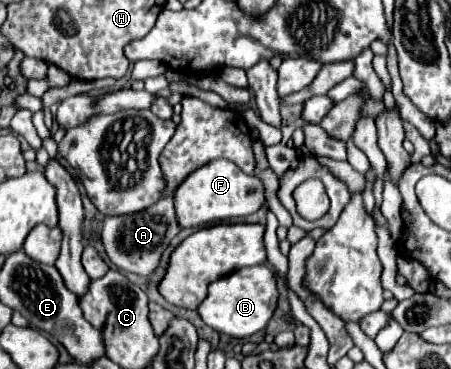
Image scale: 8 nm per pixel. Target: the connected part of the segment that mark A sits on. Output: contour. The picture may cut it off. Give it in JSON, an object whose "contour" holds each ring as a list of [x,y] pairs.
{"contour":[[[172,192],[166,194],[164,198],[160,198],[160,202],[156,202],[148,210],[128,214],[128,216],[110,216],[110,218],[104,220],[102,242],[106,246],[106,252],[108,252],[110,260],[120,270],[134,272],[134,274],[140,274],[140,276],[146,276],[146,274],[154,272],[154,268],[160,262],[162,252],[166,250],[170,240],[180,232],[180,226],[178,226],[176,216],[174,216],[172,196],[174,196]]]}

